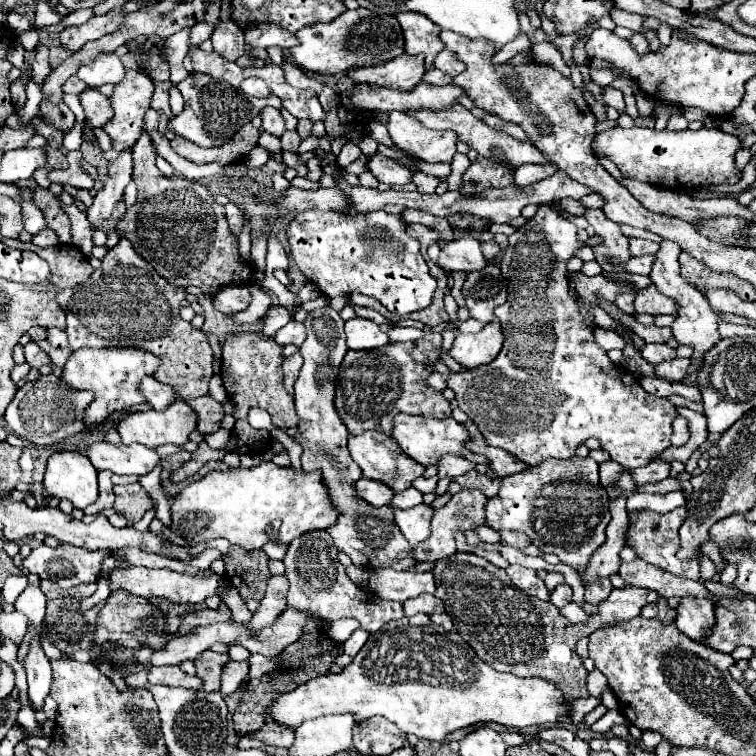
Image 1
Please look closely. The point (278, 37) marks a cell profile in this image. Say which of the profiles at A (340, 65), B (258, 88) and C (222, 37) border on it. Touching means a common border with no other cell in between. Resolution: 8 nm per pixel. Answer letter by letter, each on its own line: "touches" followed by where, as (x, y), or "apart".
A: touches (295, 45)
B: apart
C: touches (244, 35)

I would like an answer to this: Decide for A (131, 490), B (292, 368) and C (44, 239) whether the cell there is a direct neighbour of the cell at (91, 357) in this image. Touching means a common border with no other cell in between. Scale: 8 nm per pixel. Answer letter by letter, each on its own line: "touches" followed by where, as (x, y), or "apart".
A: apart
B: apart
C: apart

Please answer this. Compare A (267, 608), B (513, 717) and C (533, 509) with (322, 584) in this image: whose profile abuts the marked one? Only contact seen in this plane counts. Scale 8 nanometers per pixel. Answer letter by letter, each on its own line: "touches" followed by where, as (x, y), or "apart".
A: touches (288, 589)
B: touches (386, 624)
C: apart

